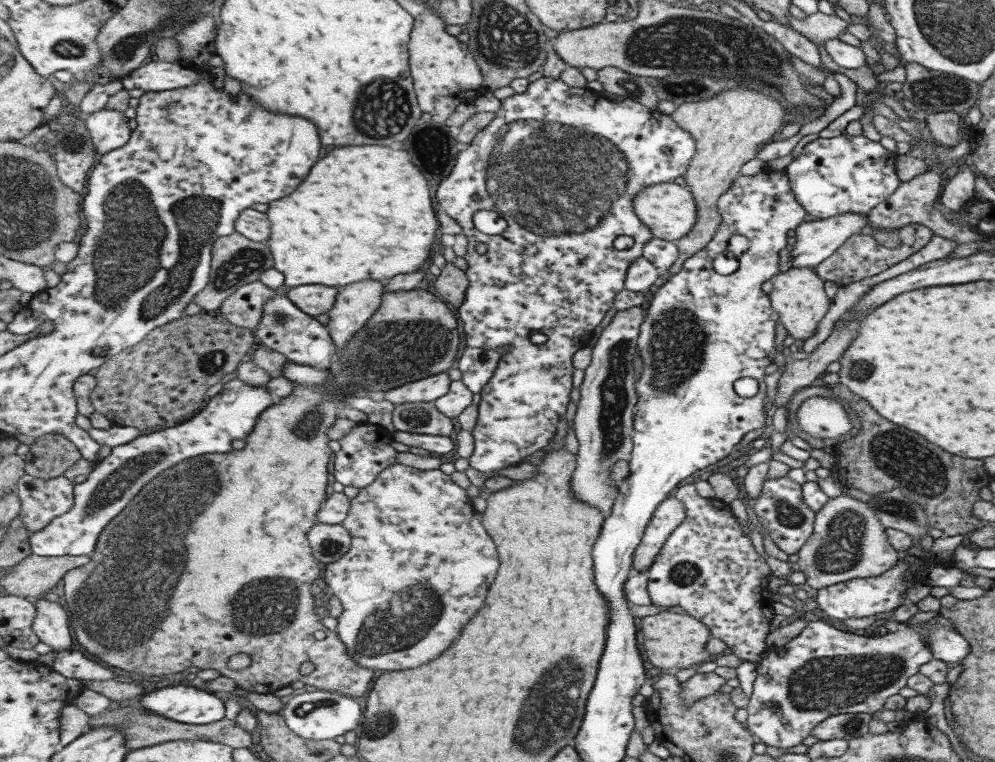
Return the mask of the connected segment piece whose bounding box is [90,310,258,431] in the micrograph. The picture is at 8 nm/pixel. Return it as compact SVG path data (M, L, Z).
M202 310L196 315L185 315L173 323L155 328L141 343L112 356L99 367L94 374L98 385L90 396L92 403L96 411L107 416L114 425L131 425L139 431L149 428L163 431L177 427L201 413L201 410L193 410L193 406L199 408L199 404L205 402L207 390L223 380L227 374L237 370L239 362L257 343L254 330L233 324L220 310Z

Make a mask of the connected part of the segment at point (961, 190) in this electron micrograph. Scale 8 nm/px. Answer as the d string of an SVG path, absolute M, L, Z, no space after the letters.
M966 164L955 168L955 170L955 175L946 178L942 193L938 198L938 202L949 212L959 211L964 206L964 203L976 194L973 190L975 173Z

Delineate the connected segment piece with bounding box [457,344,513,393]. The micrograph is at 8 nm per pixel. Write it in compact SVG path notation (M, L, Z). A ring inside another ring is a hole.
M465 346L459 357L458 369L462 373L463 382L474 392L480 393L493 378L502 356L513 346L498 348L471 348Z

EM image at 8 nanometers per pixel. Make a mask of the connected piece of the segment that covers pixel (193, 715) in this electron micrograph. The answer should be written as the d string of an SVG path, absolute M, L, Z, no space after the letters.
M177 684L153 691L141 697L139 703L150 713L166 716L171 720L187 724L207 725L218 723L225 719L225 700L223 695L210 693L205 688L199 689L191 686Z

